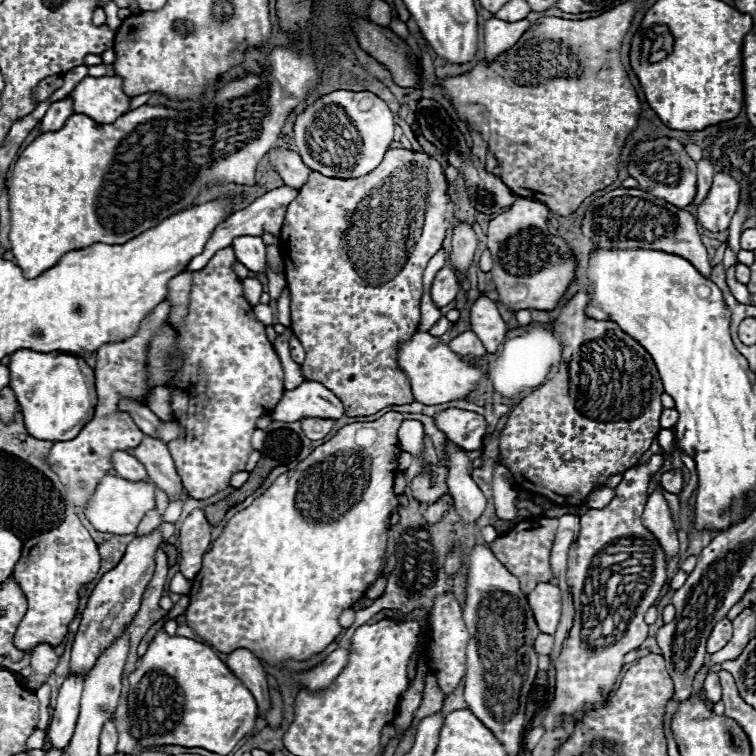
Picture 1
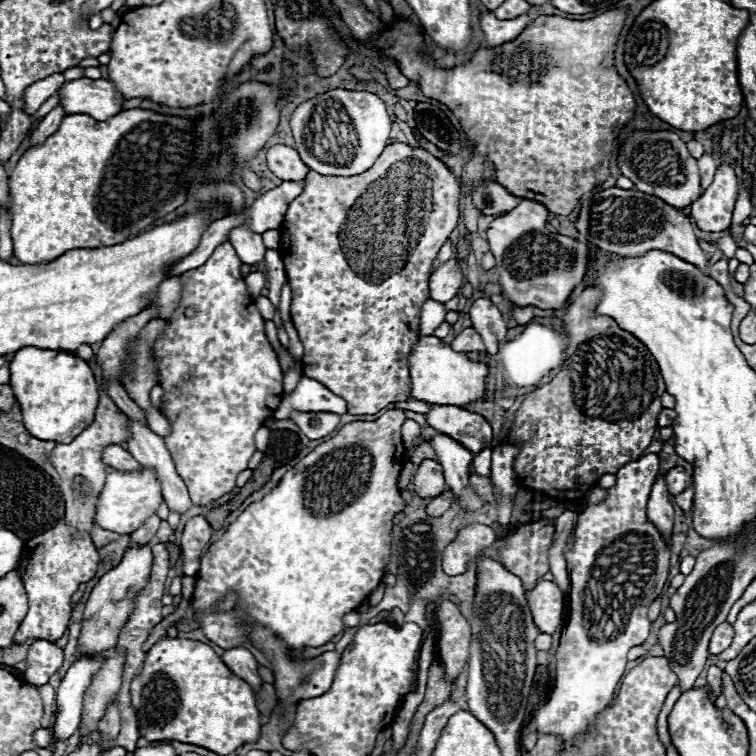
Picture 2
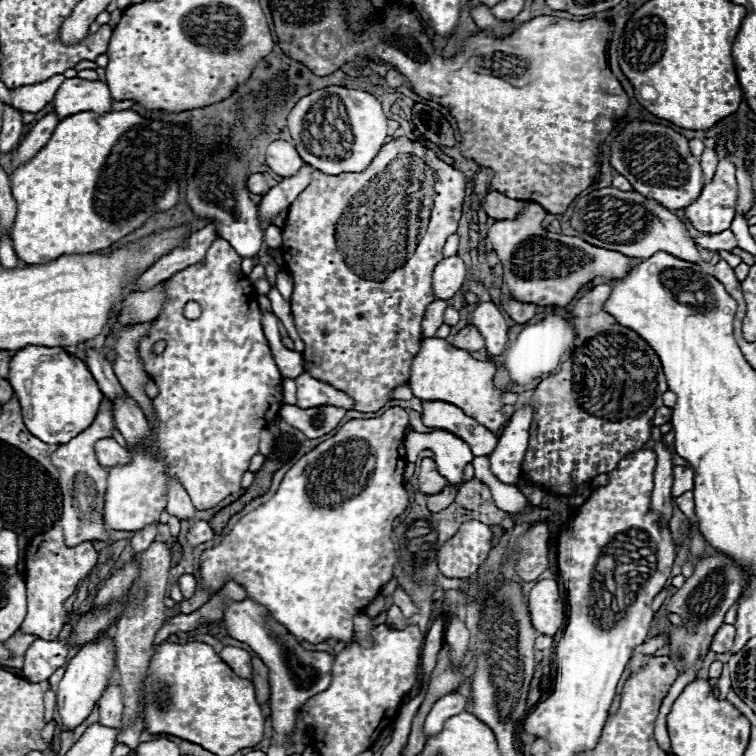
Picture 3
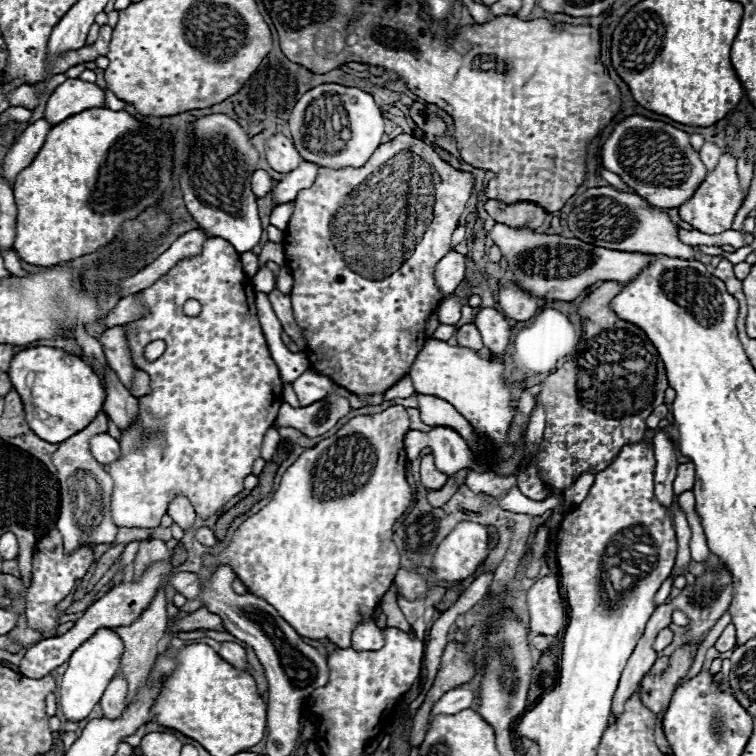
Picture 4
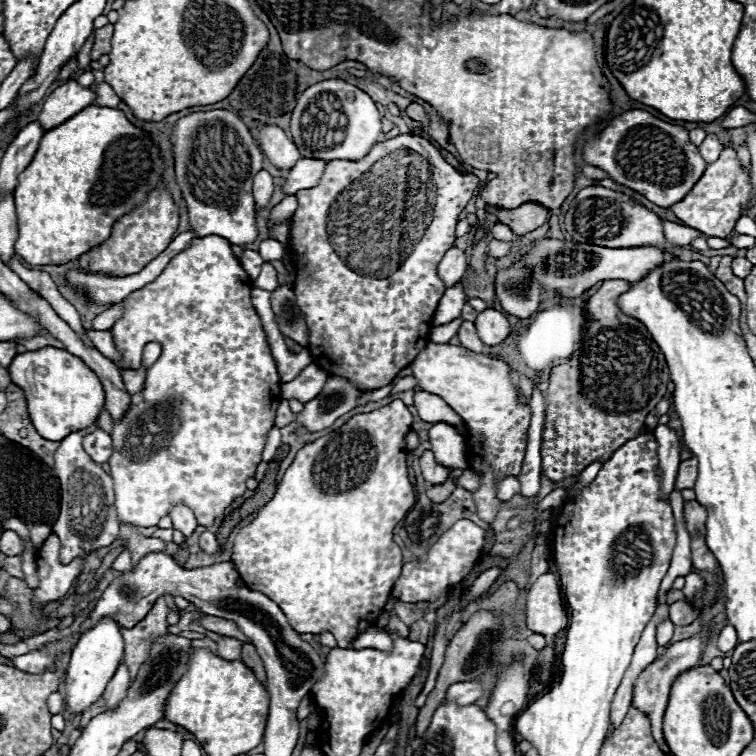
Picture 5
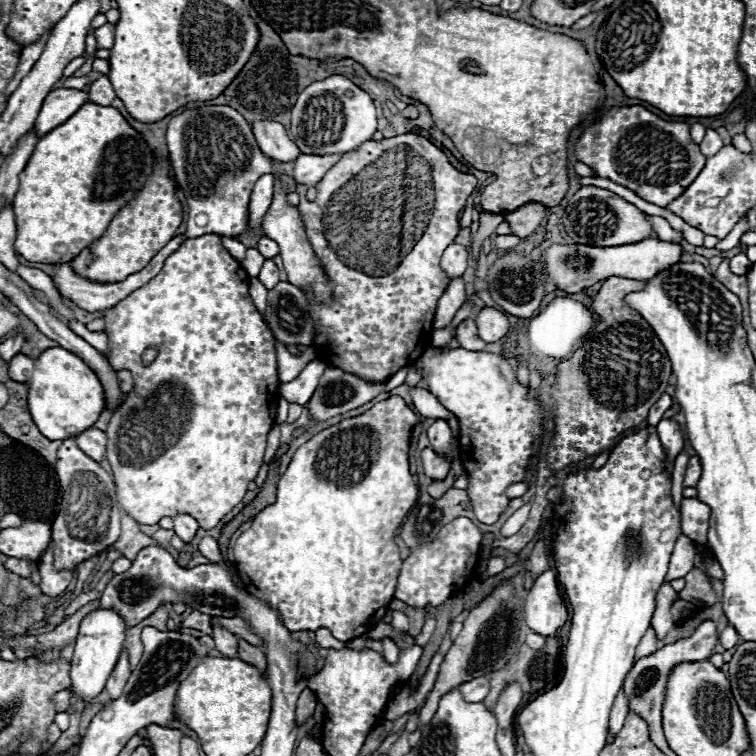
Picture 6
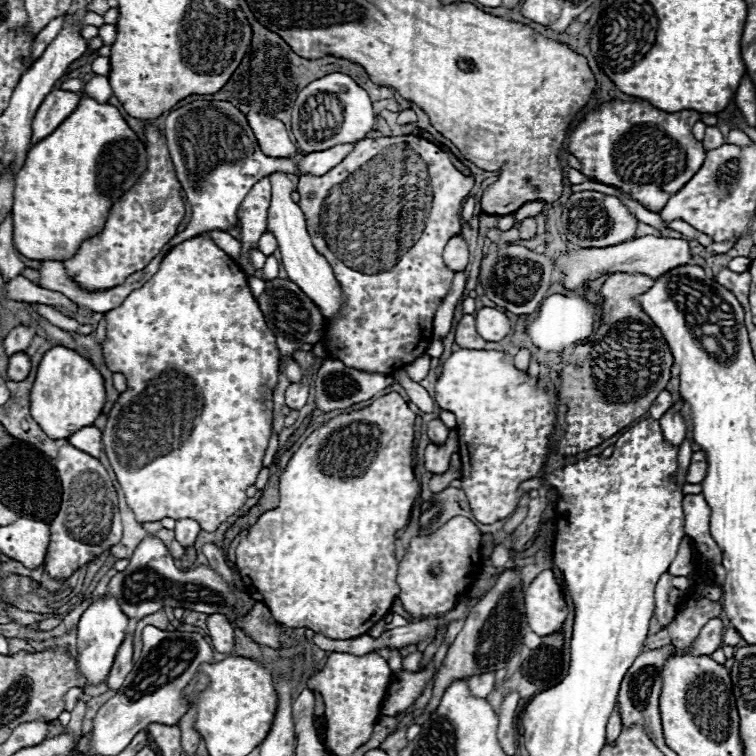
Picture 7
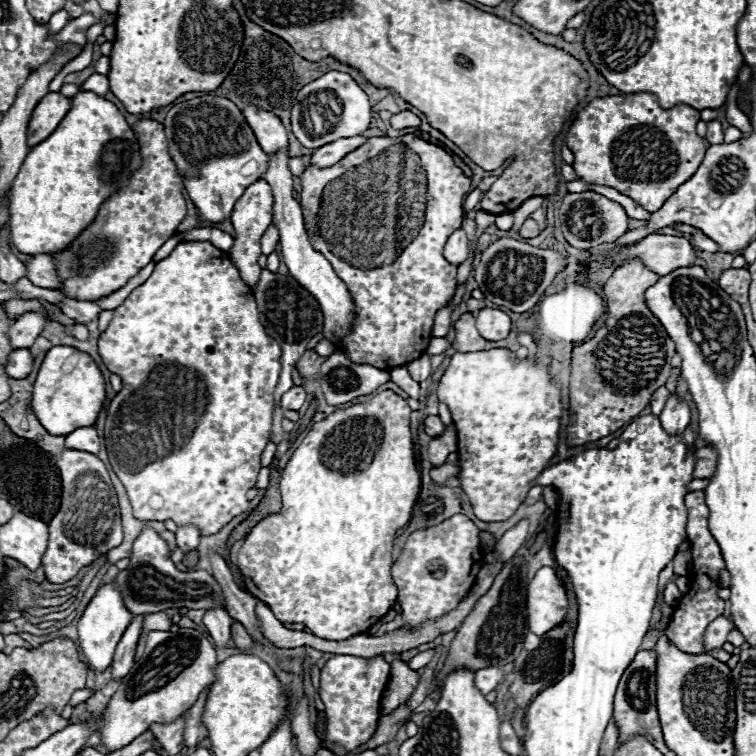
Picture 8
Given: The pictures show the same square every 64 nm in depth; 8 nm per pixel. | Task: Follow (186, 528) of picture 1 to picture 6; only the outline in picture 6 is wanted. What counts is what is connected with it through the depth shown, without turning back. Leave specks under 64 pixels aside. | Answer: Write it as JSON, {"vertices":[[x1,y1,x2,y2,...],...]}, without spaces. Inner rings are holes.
{"vertices":[[204,536,202,542,200,542,200,546,198,546,198,550,200,550,202,556,206,556,210,562,214,562,214,564,224,564,222,554,220,554,220,550,218,550,218,542,216,542,216,538]]}

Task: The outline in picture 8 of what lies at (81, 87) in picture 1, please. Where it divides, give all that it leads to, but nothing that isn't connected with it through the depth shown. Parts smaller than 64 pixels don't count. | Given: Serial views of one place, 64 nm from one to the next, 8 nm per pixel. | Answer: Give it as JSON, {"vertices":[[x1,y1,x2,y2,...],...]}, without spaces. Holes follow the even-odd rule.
{"vertices":[[50,92,38,102,30,118,30,124,28,124,28,146,30,148,40,144,44,138,48,138,56,130,60,120,68,114,70,104,72,104,72,98,62,96,60,92]]}

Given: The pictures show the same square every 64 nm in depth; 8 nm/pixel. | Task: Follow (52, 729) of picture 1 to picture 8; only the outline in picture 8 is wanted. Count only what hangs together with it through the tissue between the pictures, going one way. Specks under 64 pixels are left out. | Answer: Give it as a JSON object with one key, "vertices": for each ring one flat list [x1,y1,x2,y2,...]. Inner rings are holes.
{"vertices":[[110,582,106,586,102,586,96,592,96,596,90,600,90,604,86,606,82,618,78,620,78,644,80,644,88,670,104,672,112,664,114,648,120,642,124,630,130,626,130,622,132,622,132,614,126,610,116,584]]}

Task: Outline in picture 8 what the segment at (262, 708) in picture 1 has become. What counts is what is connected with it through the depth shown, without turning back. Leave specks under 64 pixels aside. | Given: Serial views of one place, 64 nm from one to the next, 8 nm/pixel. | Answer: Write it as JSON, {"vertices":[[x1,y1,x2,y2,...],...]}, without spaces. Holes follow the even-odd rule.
{"vertices":[[216,608,216,610,208,610,204,614,204,624,214,640,216,648,226,648,230,642,230,626,232,626,232,618,228,616,226,610]]}

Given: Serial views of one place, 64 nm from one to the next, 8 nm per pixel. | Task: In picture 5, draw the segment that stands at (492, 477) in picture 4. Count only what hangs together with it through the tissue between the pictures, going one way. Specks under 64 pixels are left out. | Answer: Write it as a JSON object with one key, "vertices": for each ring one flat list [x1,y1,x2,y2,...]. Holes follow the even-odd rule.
{"vertices":[[464,470,464,474,460,476,458,480,458,486,460,488,466,488,466,490,476,490,480,486,480,476,474,472,474,470],[504,478,504,480,500,480,498,482,498,498,502,500,502,502,506,502,506,500,510,500,514,494,518,494,520,492,520,482,518,482,518,478]]}

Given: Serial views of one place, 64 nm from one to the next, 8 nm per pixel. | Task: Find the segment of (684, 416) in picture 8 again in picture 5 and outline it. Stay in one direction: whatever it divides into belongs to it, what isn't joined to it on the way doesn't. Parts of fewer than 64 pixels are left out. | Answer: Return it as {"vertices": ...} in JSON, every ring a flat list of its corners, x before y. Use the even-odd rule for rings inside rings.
{"vertices":[[658,426,654,430,658,442,658,462,660,462,660,496,668,500,670,492,674,490,676,472,680,466,680,442,672,428]]}

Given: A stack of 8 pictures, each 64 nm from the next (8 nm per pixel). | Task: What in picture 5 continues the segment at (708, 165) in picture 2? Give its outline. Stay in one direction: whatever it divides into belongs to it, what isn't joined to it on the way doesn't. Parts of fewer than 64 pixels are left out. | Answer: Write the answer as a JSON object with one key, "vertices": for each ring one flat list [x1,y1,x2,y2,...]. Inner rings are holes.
{"vertices":[[706,136,706,140,702,142,702,146,700,146,700,154,702,154,702,158,706,160,706,162,714,162,718,156,720,156,720,150,722,150,724,146,716,140,716,136]]}

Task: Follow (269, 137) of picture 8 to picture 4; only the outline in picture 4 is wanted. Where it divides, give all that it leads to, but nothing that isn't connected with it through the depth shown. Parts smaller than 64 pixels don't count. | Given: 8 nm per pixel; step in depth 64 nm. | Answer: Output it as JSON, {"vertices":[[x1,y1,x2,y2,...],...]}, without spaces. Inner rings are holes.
{"vertices":[[276,134,266,142,266,158,270,166,280,174,292,172,302,162,302,156,294,148,292,140,282,134]]}

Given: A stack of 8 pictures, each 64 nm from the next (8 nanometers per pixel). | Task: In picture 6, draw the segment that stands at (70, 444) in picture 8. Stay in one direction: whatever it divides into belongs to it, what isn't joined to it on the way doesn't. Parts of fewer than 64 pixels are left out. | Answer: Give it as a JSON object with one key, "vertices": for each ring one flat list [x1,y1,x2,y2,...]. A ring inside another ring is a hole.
{"vertices":[[88,428,76,436,76,442,84,454,92,460,102,462,106,458,106,434,98,428]]}

